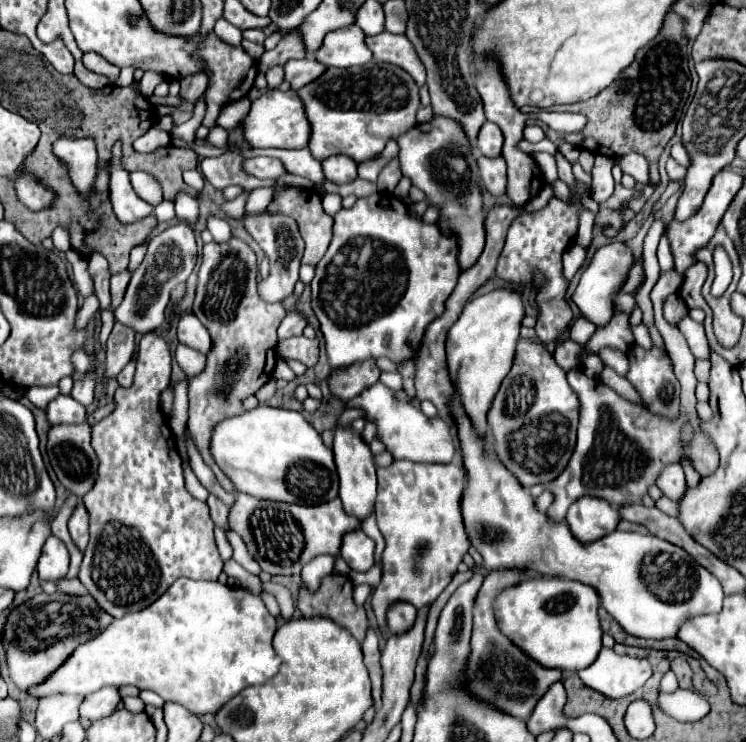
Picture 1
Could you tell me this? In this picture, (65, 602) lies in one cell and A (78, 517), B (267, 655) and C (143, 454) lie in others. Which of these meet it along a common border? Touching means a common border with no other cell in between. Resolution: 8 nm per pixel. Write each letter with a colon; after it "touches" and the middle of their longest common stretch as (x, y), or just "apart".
A: apart
B: touches (71, 654)
C: touches (100, 606)

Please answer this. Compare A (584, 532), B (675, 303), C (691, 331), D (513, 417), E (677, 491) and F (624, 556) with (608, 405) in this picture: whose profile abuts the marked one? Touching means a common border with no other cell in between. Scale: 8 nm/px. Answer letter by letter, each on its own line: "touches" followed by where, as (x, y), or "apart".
A: touches (590, 495)
B: touches (669, 323)
C: touches (687, 342)
D: touches (576, 428)
E: touches (664, 468)
F: touches (552, 518)

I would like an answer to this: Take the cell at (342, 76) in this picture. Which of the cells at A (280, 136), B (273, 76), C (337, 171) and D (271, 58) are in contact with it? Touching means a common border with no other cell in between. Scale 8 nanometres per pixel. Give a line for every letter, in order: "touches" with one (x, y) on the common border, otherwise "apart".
A: touches (306, 115)
B: apart
C: touches (342, 154)
D: apart

